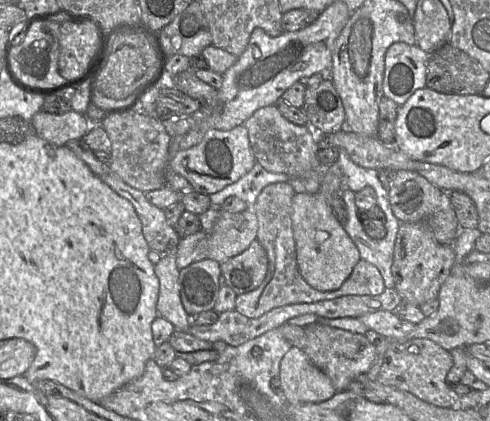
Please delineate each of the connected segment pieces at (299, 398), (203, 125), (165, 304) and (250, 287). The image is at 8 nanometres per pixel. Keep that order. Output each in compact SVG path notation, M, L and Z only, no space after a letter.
M291 347L283 356L279 377L289 404L321 403L337 392L330 378L296 347Z
M336 1L323 10L318 18L304 29L269 36L263 29L255 28L246 50L222 77L218 94L222 102L219 113L200 111L197 125L181 136L171 139L169 160L178 151L189 149L203 139L209 129L228 131L242 125L252 114L265 106L276 105L282 94L303 77L331 69L334 43L345 26L350 11L343 1Z
M162 255L155 265L154 271L159 279L157 300L158 316L162 316L173 324L175 330L187 332L192 318L185 311L179 290L179 269L175 255Z
M255 239L242 253L220 263L226 286L236 295L255 290L263 282L268 270L268 256Z

